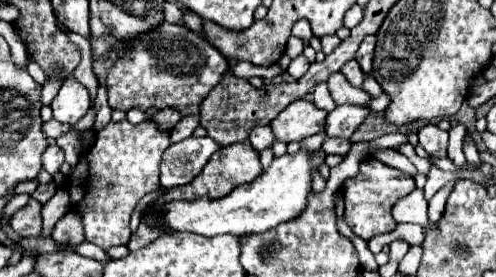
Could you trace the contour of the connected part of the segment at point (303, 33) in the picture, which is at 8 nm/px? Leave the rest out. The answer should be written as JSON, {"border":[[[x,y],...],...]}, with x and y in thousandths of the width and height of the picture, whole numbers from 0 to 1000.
{"border":[[[607,65],[607,72],[591,94],[591,123],[595,123],[595,130],[603,130],[607,144],[623,152],[623,144],[627,144],[627,130],[631,130],[631,116],[627,116],[627,87],[623,87],[615,65]]]}

